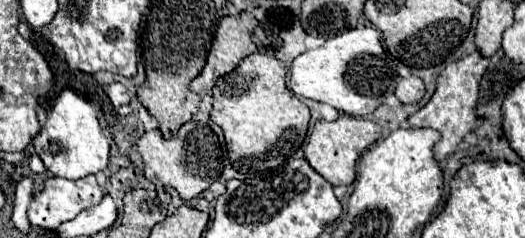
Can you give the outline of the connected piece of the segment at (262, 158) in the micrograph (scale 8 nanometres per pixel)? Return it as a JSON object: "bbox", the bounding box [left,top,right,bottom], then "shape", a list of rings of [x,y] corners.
{"bbox":[210,51,310,172],"shape":[[[272,51],[246,56],[232,74],[216,82],[210,118],[224,130],[234,170],[256,172],[284,164],[304,142],[310,122],[308,106],[286,88],[286,72]]]}

